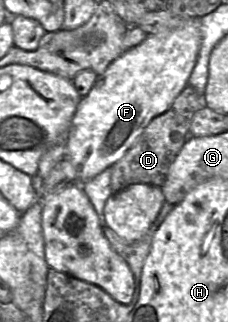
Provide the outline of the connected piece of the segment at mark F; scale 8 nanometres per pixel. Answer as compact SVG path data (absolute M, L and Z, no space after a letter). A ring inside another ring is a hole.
M188 21L182 28L149 35L98 76L88 94L81 98L65 141L65 158L75 168L81 186L120 160L152 119L171 107L188 85L201 41L200 21Z

